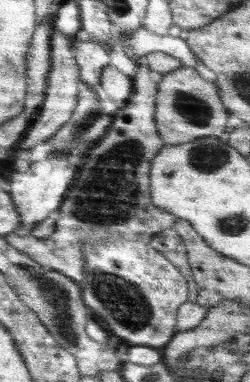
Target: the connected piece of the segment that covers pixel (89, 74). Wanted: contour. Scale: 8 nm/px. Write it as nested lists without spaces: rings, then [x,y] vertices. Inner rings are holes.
[[[81,36],[74,37],[73,46],[75,46],[80,81],[85,82],[97,93],[95,88],[100,84],[101,71],[111,64],[111,58],[101,45],[83,44]]]

